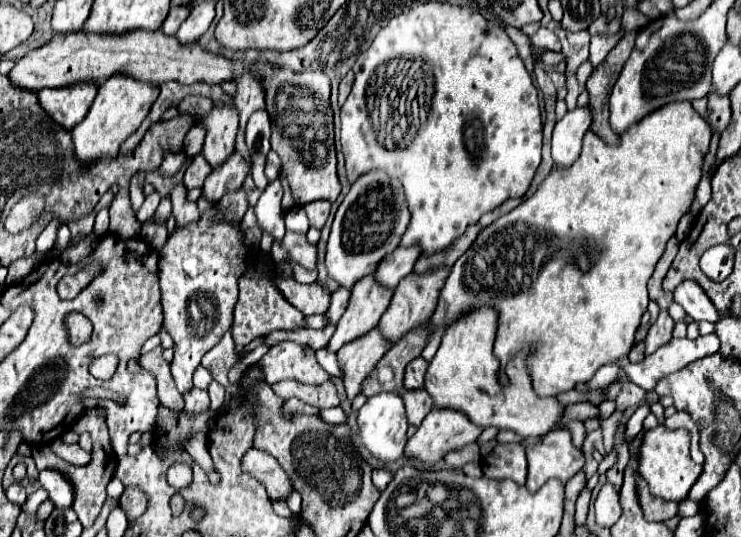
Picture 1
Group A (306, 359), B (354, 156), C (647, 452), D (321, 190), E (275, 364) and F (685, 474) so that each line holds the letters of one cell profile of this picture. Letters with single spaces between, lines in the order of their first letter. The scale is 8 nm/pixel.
A E
B
C F
D

